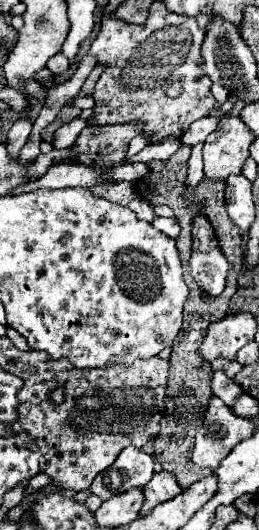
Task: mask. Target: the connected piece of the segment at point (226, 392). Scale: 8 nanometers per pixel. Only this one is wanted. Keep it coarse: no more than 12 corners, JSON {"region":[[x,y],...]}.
{"region":[[223,371],[211,379],[213,395],[231,407],[243,393]]}

